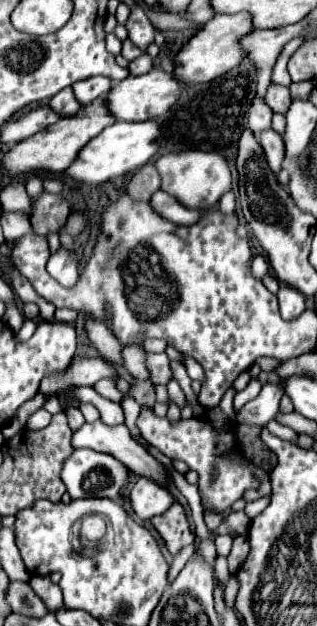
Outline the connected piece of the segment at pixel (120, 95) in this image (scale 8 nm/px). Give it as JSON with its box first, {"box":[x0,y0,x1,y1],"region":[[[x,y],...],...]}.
{"box":[105,67,183,121],"region":[[[153,67],[153,71],[145,75],[137,75],[137,77],[127,75],[123,81],[115,83],[105,95],[105,105],[117,121],[145,121],[167,113],[173,107],[173,103],[179,99],[181,91],[183,91],[183,85],[177,83],[177,79],[161,71],[159,67]]]}

